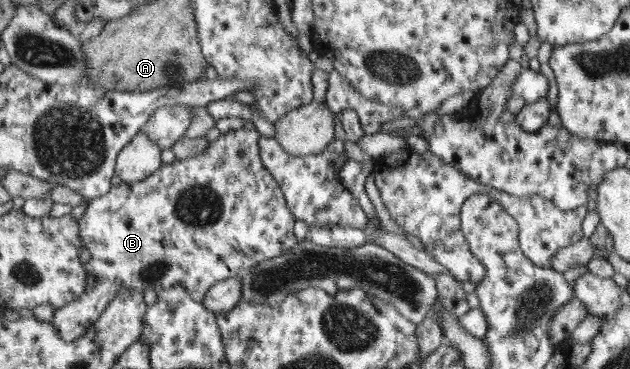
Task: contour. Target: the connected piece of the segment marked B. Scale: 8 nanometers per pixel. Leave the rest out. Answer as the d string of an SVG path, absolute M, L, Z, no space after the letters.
M245 127L221 133L220 137L209 142L206 145L206 149L199 155L186 157L186 159L182 160L176 159L170 164L162 164L152 175L142 181L131 184L122 182L118 186L113 186L112 191L106 193L106 195L88 200L83 214L77 219L83 248L81 249L81 262L88 272L94 275L98 284L90 291L90 294L81 296L74 303L66 305L64 308L55 309L50 323L56 329L58 337L62 337L64 341L72 341L85 335L90 328L94 327L101 314L105 312L105 308L110 304L114 294L122 289L135 289L135 291L143 293L147 289L154 289L159 292L182 287L190 294L190 297L202 302L210 289L218 282L223 282L230 277L236 277L243 269L255 267L257 264L266 262L274 257L281 257L291 247L294 248L298 243L298 237L294 237L294 233L292 233L296 218L289 209L285 197L282 197L282 191L280 191L278 183L273 178L273 174L266 169L265 163L262 161L261 146L258 145L258 140L261 139L261 136L256 129L249 130Z

